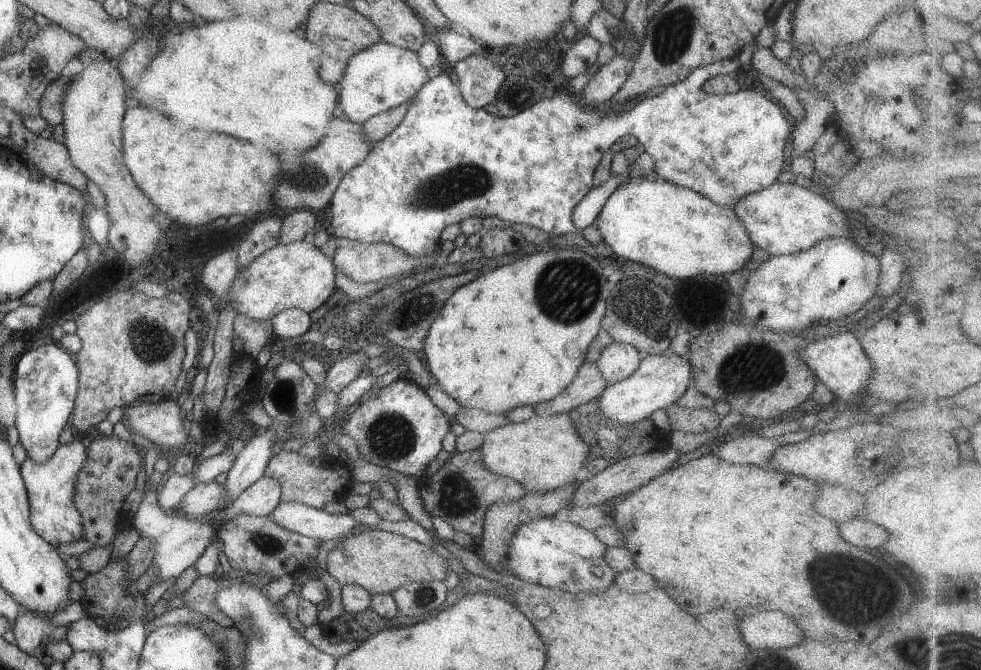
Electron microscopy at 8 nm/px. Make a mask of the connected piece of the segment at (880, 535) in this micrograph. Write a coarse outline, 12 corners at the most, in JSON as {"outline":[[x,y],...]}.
{"outline":[[857,518],[839,524],[839,536],[859,548],[879,548],[883,528]]}

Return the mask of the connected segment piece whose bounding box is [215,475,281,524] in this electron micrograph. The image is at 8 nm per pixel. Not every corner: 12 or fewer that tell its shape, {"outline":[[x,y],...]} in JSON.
{"outline":[[265,475],[217,512],[221,524],[240,514],[267,517],[281,501],[279,482]]}

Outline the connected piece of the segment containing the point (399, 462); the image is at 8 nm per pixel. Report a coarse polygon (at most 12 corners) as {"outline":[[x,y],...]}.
{"outline":[[411,380],[337,429],[361,462],[421,475],[450,419]]}

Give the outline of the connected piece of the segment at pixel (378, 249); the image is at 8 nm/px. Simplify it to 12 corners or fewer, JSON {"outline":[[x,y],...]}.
{"outline":[[335,238],[334,268],[356,283],[426,268],[412,257],[385,243]]}

